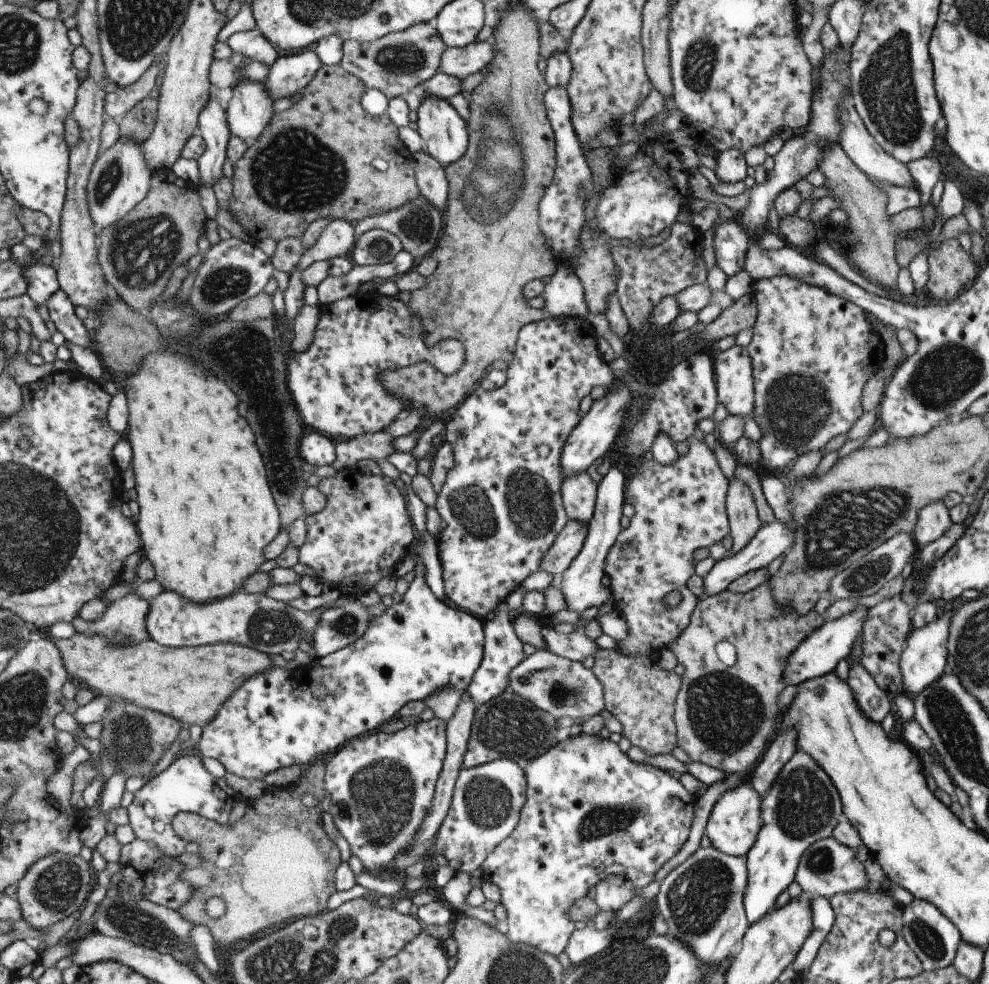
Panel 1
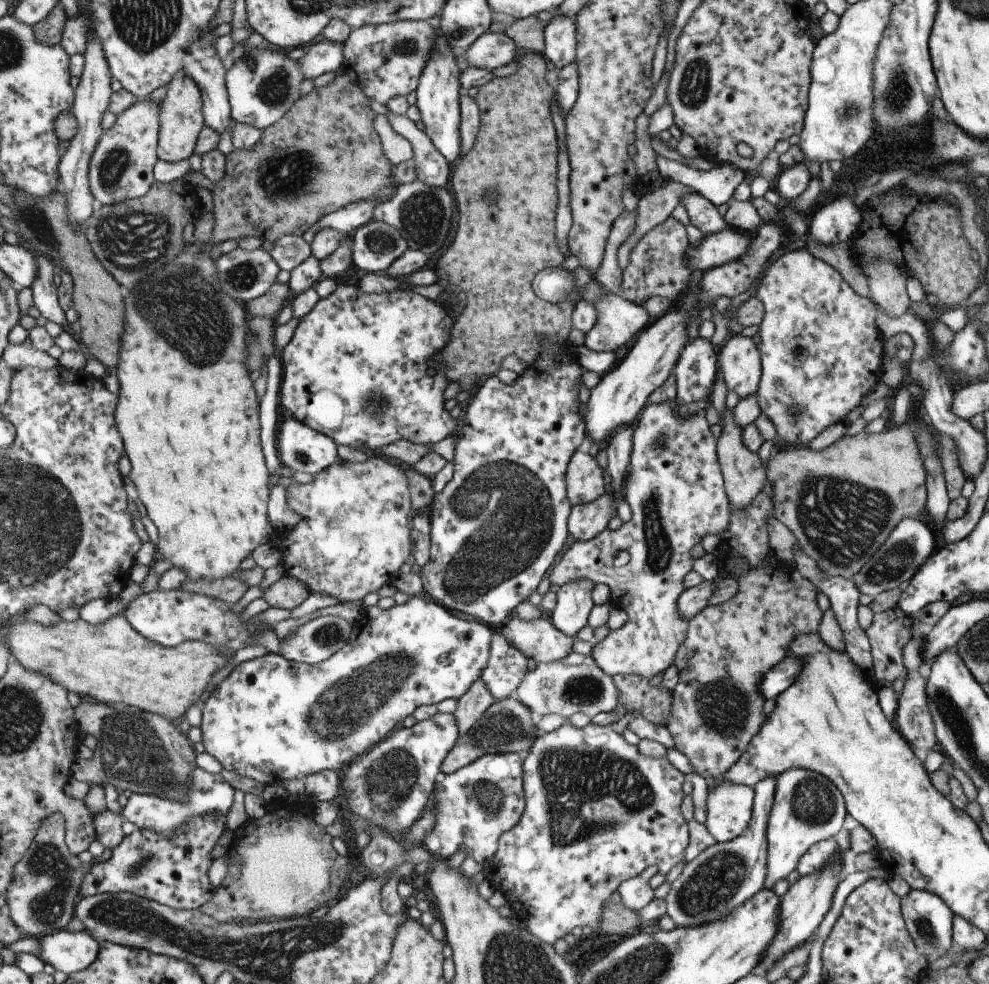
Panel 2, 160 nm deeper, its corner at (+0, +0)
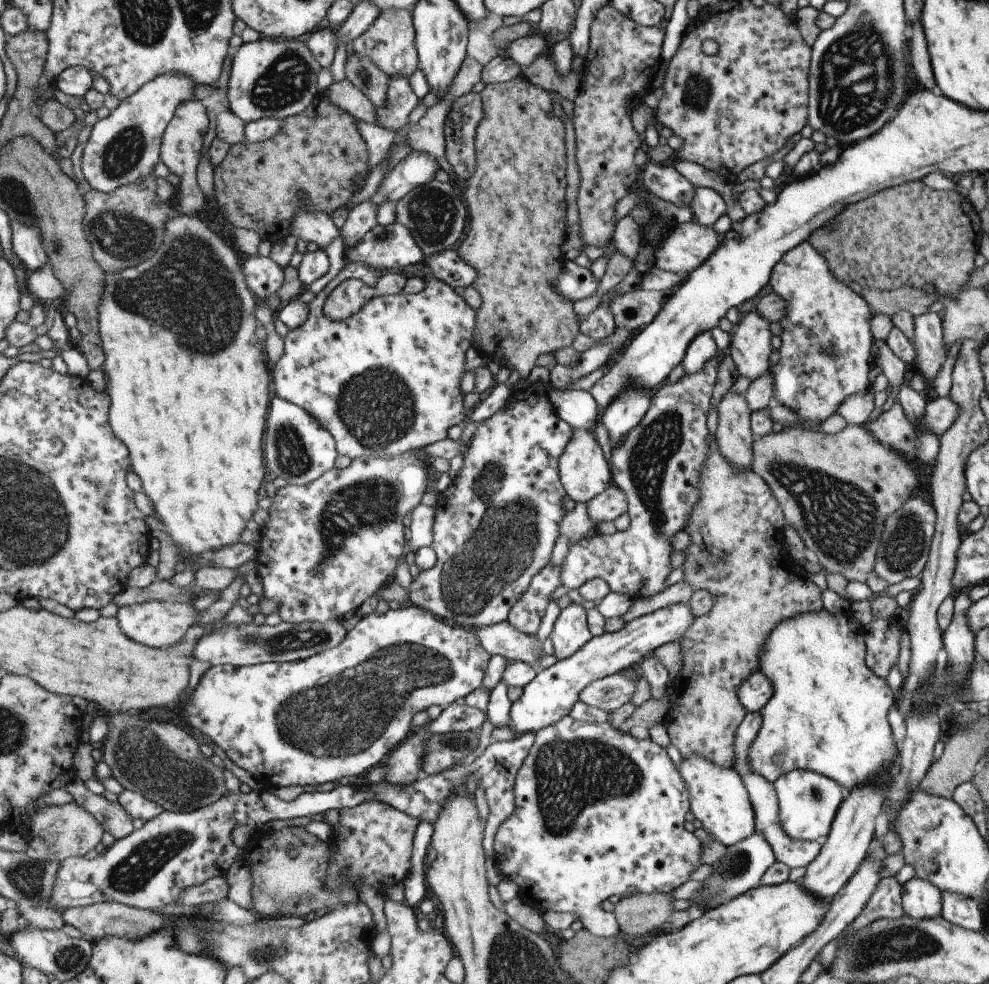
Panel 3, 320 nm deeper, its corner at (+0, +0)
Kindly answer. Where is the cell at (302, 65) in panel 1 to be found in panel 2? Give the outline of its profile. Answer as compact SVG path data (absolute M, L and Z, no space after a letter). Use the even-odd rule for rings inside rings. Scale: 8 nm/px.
M327 39L307 46L307 54L297 61L304 79L315 78L325 72L339 71L343 47L343 43L332 43Z

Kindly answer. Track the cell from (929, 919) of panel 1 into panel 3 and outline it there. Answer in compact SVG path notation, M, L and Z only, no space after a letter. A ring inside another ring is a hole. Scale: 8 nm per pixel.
M913 877L901 884L900 902L903 914L913 920L941 918L941 892L927 880Z

